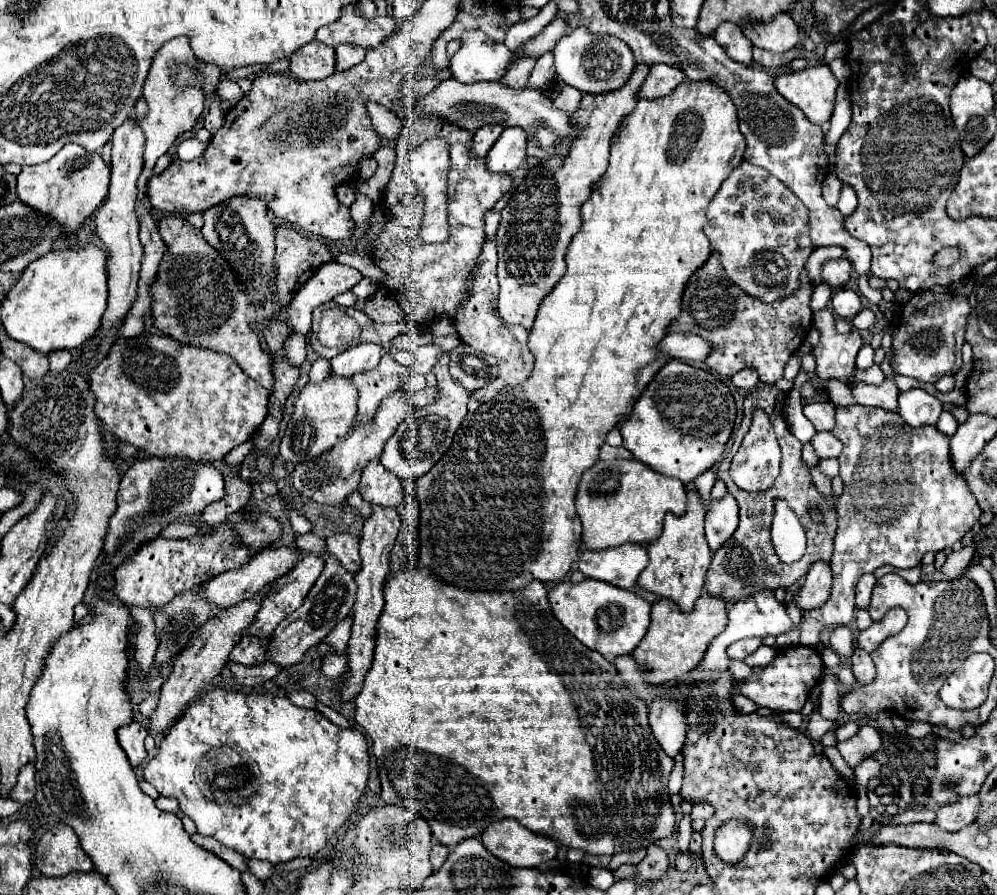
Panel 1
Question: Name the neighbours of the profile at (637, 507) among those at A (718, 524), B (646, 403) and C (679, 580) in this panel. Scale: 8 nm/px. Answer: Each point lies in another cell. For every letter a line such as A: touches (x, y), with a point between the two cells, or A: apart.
A: apart
B: touches (660, 472)
C: touches (673, 514)

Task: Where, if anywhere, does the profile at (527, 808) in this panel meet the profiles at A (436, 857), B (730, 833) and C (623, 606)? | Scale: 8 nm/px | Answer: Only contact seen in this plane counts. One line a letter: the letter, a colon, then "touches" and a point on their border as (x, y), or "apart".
A: touches (442, 844)
B: apart
C: touches (570, 632)

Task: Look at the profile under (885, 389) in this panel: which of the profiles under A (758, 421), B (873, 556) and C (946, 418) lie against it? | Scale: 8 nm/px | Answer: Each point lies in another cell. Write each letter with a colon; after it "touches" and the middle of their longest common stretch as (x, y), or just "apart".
A: apart
B: touches (876, 406)
C: apart

